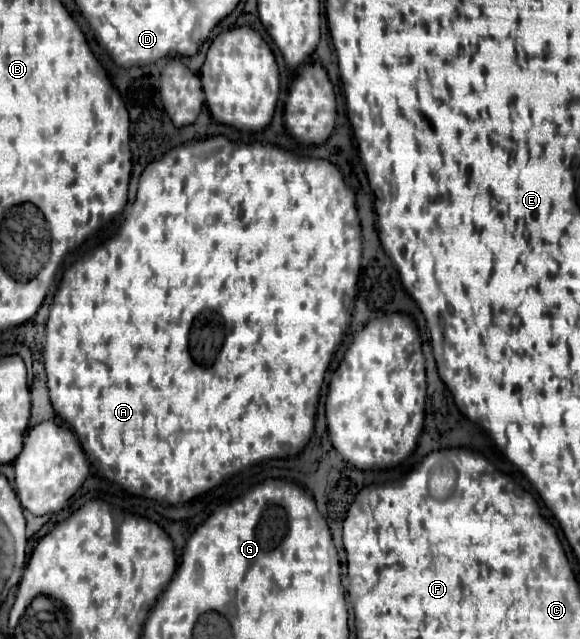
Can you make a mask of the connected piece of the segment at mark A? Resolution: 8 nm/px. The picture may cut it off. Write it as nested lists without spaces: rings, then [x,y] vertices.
[[[212,136],[174,146],[164,158],[150,162],[140,176],[136,202],[120,230],[64,272],[46,322],[44,368],[50,400],[56,414],[76,432],[88,458],[92,456],[92,464],[130,494],[184,504],[246,466],[266,458],[298,454],[312,436],[318,392],[326,368],[352,322],[362,256],[360,232],[354,194],[348,190],[338,166],[328,160],[300,160],[292,152],[272,144],[242,144],[226,136]]]

